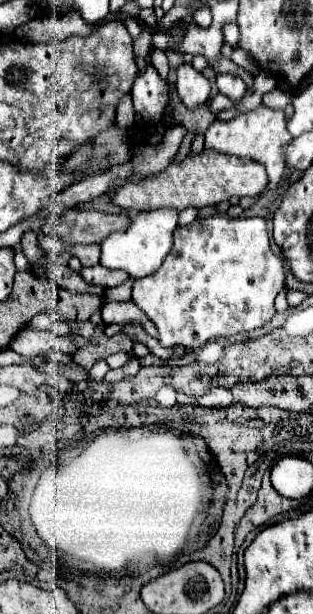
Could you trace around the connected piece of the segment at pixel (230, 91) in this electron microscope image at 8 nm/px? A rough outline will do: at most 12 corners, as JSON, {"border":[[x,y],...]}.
{"border":[[230,73],[218,75],[220,93],[232,101],[244,95],[246,83]]}

